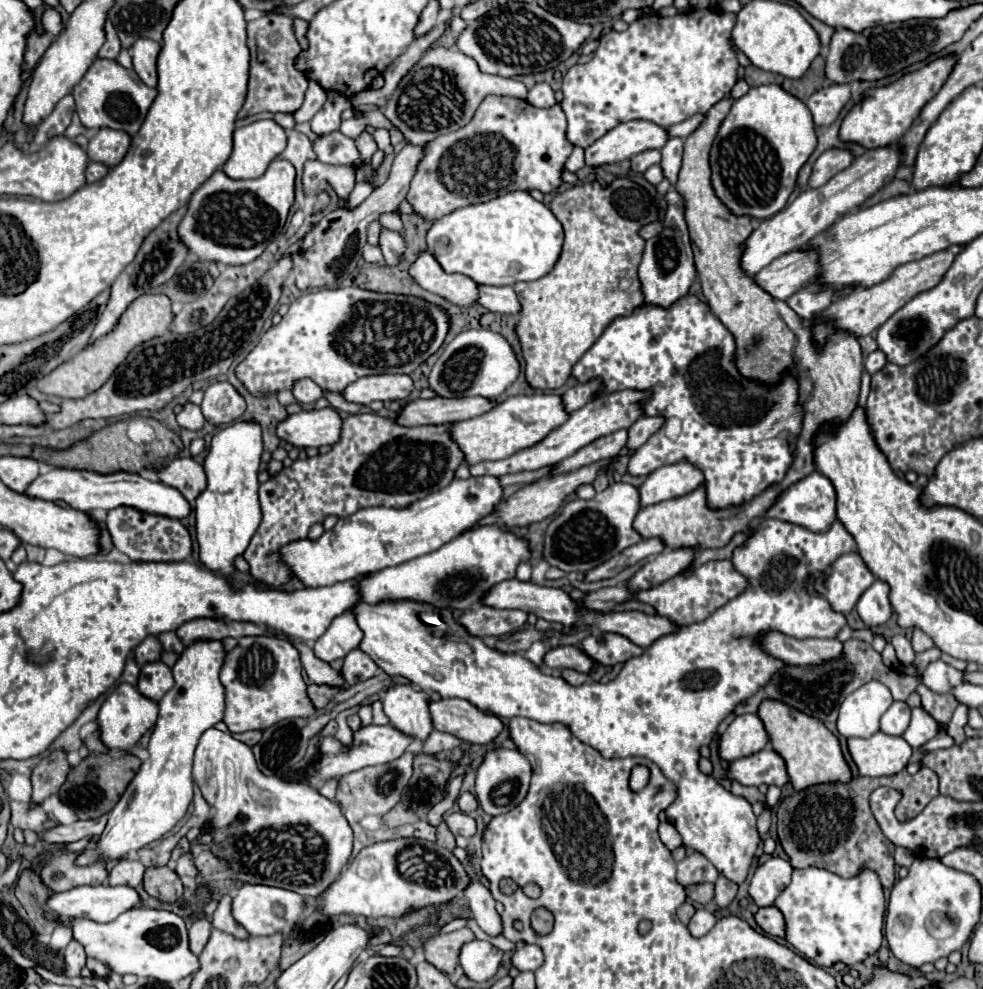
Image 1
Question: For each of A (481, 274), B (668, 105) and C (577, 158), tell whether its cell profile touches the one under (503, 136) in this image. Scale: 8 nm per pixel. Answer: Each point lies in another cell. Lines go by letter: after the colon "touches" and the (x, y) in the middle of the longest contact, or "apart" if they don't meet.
A: touches (479, 202)
B: touches (566, 126)
C: touches (568, 157)

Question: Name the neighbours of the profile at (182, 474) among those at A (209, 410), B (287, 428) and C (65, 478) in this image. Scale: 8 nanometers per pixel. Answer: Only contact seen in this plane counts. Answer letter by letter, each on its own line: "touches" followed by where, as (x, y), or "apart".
A: apart
B: apart
C: touches (175, 489)

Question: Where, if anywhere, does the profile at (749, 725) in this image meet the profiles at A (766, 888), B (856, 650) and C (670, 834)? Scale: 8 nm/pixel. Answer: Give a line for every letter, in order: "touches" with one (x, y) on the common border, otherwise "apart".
A: apart
B: touches (746, 713)
C: apart

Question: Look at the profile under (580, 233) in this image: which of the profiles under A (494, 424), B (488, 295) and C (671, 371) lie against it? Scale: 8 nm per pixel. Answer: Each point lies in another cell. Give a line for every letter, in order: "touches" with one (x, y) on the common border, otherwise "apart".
A: touches (546, 391)
B: touches (517, 299)
C: touches (599, 337)

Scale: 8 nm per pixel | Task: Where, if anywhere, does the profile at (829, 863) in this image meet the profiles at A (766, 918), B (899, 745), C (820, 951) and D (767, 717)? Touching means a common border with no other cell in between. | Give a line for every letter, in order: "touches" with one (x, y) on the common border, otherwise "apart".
A: apart
B: touches (882, 776)
C: touches (845, 877)
D: touches (824, 782)

